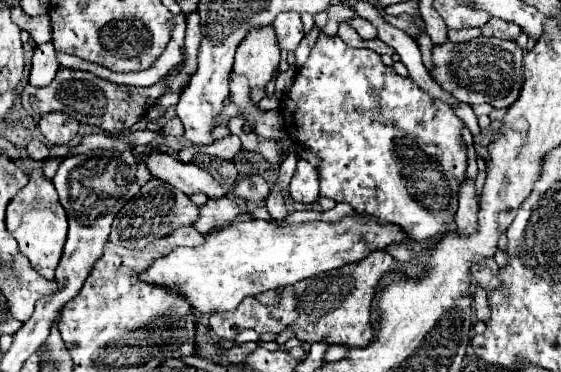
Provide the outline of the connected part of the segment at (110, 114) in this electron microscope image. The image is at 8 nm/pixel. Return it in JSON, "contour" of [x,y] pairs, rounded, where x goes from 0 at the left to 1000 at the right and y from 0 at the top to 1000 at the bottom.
{"contour":[[[107,183],[89,231],[78,231],[78,237],[39,231],[36,269],[39,269],[43,296],[53,312],[82,312],[89,301],[114,301],[118,312],[135,317],[143,333],[175,339],[193,360],[214,360],[217,349],[228,349],[235,333],[242,333],[253,312],[260,312],[264,290],[271,290],[292,247],[296,247],[292,215],[285,215],[282,226],[267,237],[232,237],[232,231],[200,226],[160,194]]]}

